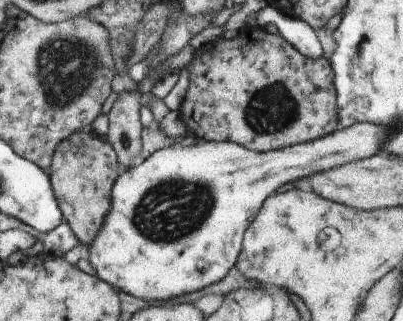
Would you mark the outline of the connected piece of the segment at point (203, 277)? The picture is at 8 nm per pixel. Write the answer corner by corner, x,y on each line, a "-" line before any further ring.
355,123
350,127
346,127
346,129
338,128
336,131
332,131
332,133
311,142
294,144
267,152
248,151
248,148
240,147
240,144
231,141
215,142
204,140
202,145
193,144
190,147
182,147
182,145
174,143
170,147
153,153
149,158
145,158
141,164
131,170
122,172
121,176
116,180
112,190
112,211
108,215
107,221
104,222
104,227
100,230
96,241
92,243
92,247
87,249
89,261
100,279
119,289
122,293
127,293
144,301
168,301
205,288
226,277
226,273
235,265
236,258
242,249
243,234
246,233
256,214
262,209
262,203
266,201
269,195
274,194
275,189
296,179
328,171
332,167
340,167
340,165
346,165
346,163
352,163
352,161
360,161
360,159
378,155
376,151
378,151
378,145
382,141
384,141
384,129
382,127
374,127
374,125
368,125
368,123

